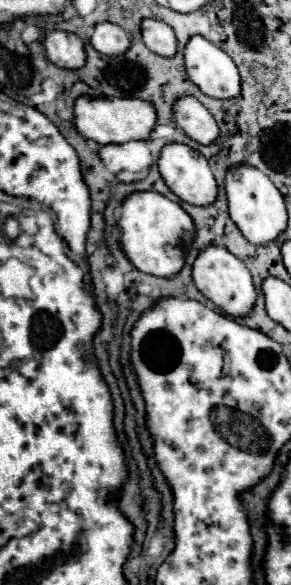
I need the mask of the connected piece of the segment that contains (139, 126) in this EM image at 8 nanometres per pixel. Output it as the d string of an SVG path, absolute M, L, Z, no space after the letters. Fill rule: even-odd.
M78 97L74 107L74 123L80 135L92 139L100 145L120 145L126 141L144 141L150 139L152 129L156 127L156 109L150 101L134 97Z

